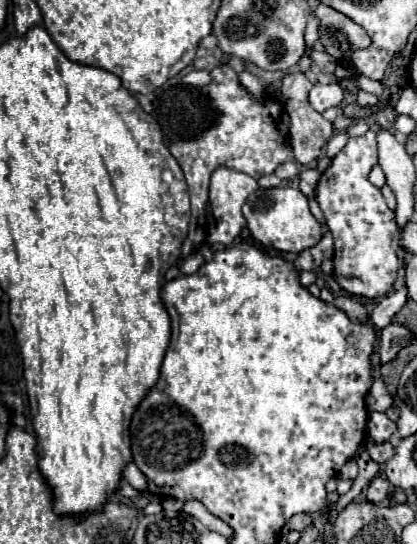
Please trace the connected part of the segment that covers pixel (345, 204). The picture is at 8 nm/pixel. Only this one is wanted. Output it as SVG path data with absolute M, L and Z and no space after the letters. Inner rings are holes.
M367 131L363 137L349 139L347 145L333 157L333 163L321 175L315 191L321 213L335 241L333 275L343 291L367 299L377 299L391 293L399 271L399 259L391 239L397 229L395 213L387 207L381 191L367 181L367 175L375 163L375 131Z

